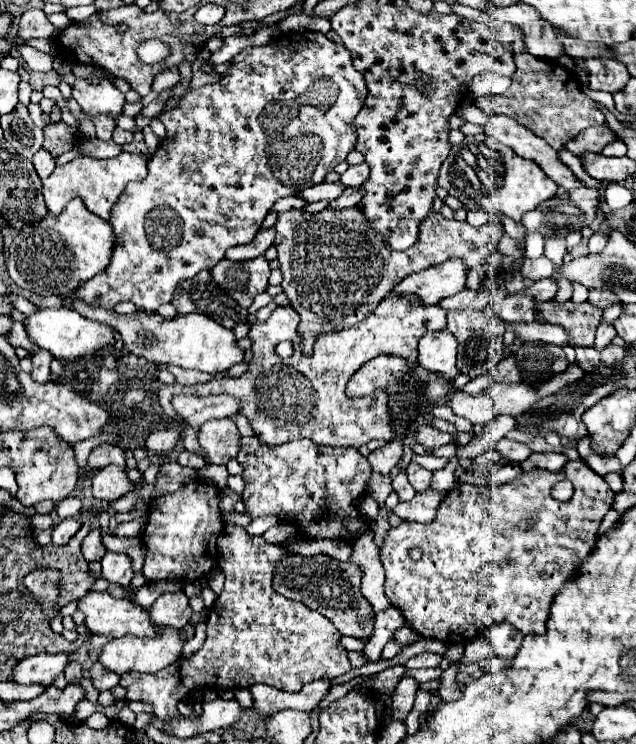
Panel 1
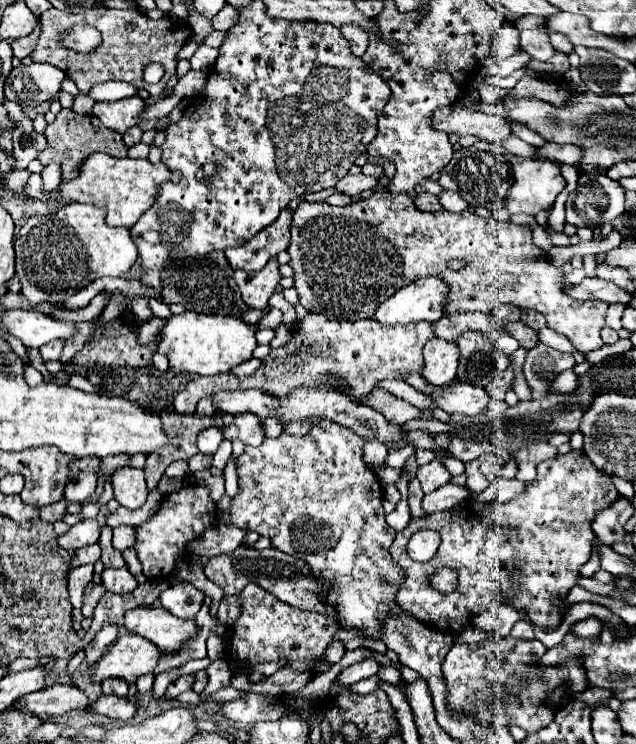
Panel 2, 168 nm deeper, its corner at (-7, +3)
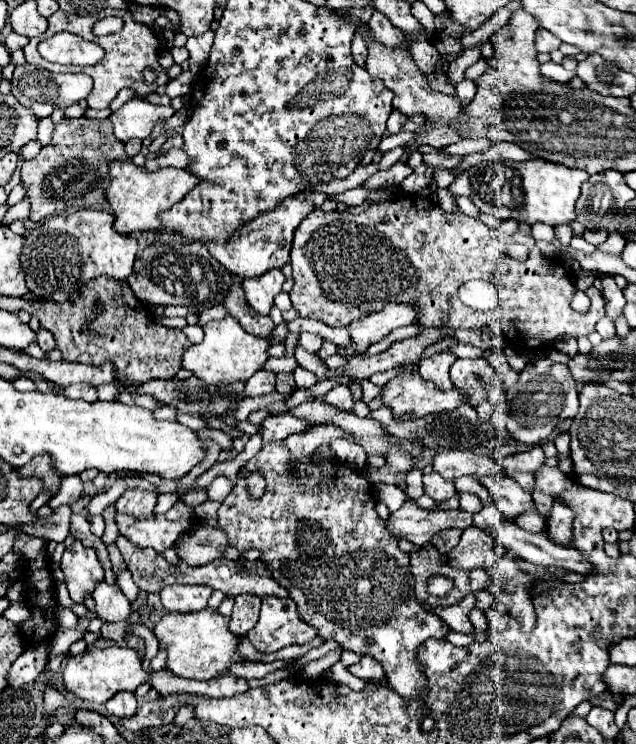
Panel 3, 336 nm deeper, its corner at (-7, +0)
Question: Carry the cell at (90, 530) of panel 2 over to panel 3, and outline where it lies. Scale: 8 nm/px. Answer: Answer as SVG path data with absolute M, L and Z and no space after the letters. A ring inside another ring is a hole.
M75 540L61 558L61 570L71 598L77 604L83 604L87 592L93 592L95 584L103 580L103 568L97 560L97 554L91 546L83 546L81 540Z

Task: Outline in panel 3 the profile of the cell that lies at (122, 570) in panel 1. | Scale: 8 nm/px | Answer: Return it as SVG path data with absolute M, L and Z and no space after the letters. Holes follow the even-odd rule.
M99 582L93 592L95 598L95 610L103 622L119 622L125 620L131 614L131 602L119 588L119 584Z

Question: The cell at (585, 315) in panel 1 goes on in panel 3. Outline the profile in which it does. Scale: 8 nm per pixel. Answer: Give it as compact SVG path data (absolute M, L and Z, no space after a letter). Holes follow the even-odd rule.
M403 196L401 200L373 202L365 212L323 212L315 208L295 230L293 248L291 248L291 266L293 266L293 290L291 302L293 308L303 318L315 318L329 326L349 326L359 316L377 312L385 306L387 300L403 302L415 300L423 312L423 326L451 326L451 328L481 328L491 326L497 328L509 338L511 344L519 348L541 348L557 342L563 336L589 336L595 330L595 324L605 316L605 302L597 288L587 288L587 296L591 298L589 312L579 314L571 308L571 300L575 294L575 284L571 274L563 270L557 262L545 258L537 252L537 260L513 260L507 256L507 246L521 242L523 232L515 232L507 236L503 230L487 228L479 218L465 216L463 212L441 212L437 204L423 200L419 196ZM467 280L491 280L499 290L499 306L491 312L477 312L465 304L461 304L457 290Z

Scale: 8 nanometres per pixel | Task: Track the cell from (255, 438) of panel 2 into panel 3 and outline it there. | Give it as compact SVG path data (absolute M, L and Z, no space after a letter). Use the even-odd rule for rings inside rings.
M267 416L263 426L259 428L259 436L263 442L285 440L293 432L303 432L311 424L303 424L303 420L295 420L295 416Z

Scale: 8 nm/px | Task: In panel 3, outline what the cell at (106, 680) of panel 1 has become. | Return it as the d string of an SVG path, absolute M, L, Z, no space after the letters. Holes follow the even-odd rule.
M117 692L115 696L111 696L107 702L105 702L105 708L107 708L107 714L109 716L133 716L135 710L137 710L137 700L135 700L135 694L133 692Z

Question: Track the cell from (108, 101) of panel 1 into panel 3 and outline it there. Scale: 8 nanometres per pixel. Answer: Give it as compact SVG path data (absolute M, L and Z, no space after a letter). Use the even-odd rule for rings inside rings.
M133 98L123 104L117 112L109 116L115 136L121 142L127 142L129 138L147 138L151 128L155 126L157 120L167 120L175 114L171 106L159 106L159 104L149 104L143 98Z

